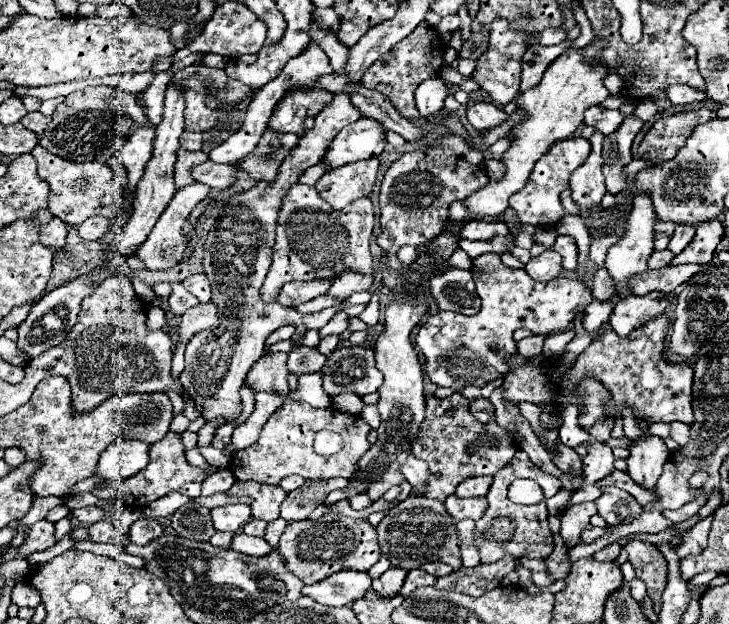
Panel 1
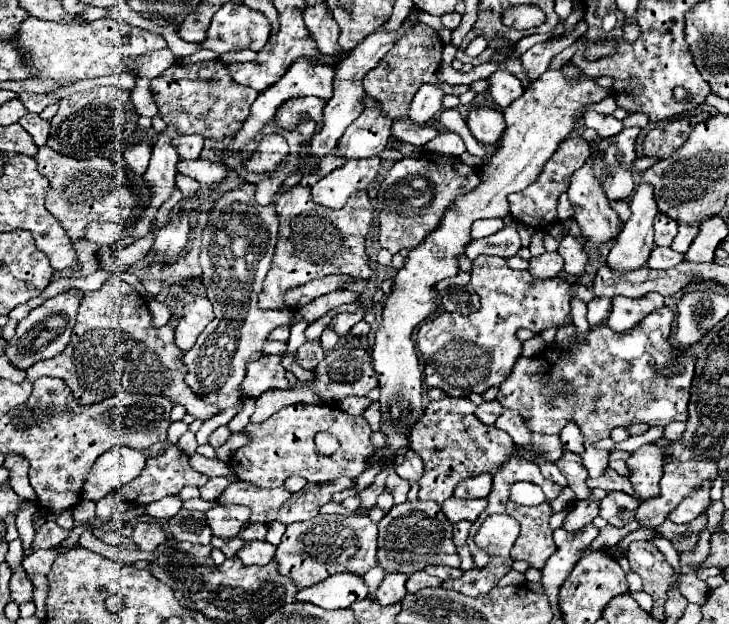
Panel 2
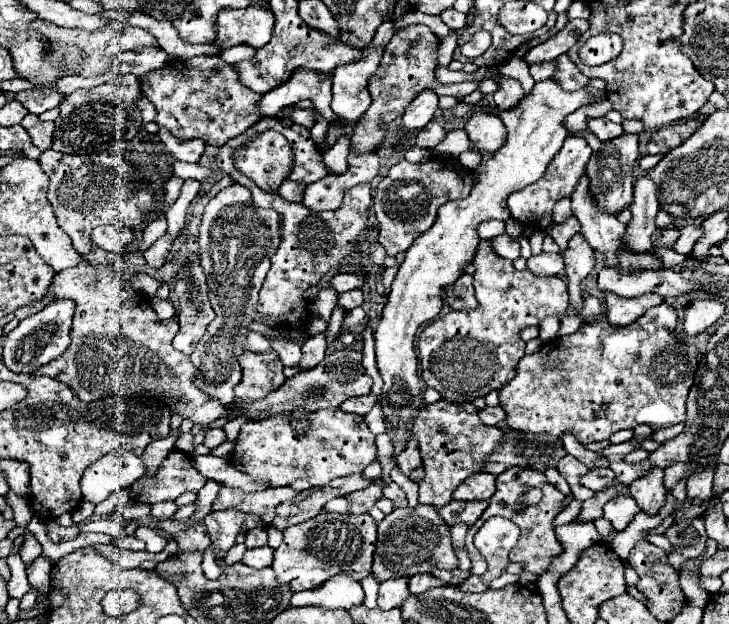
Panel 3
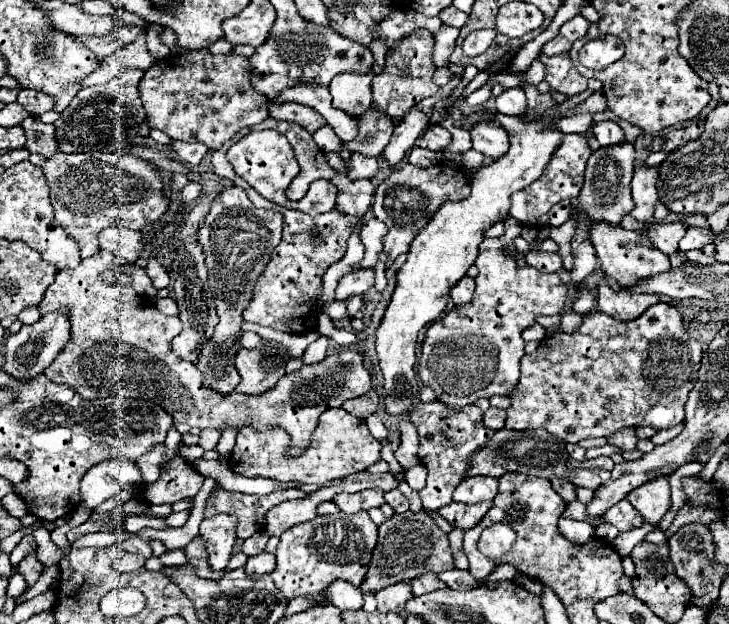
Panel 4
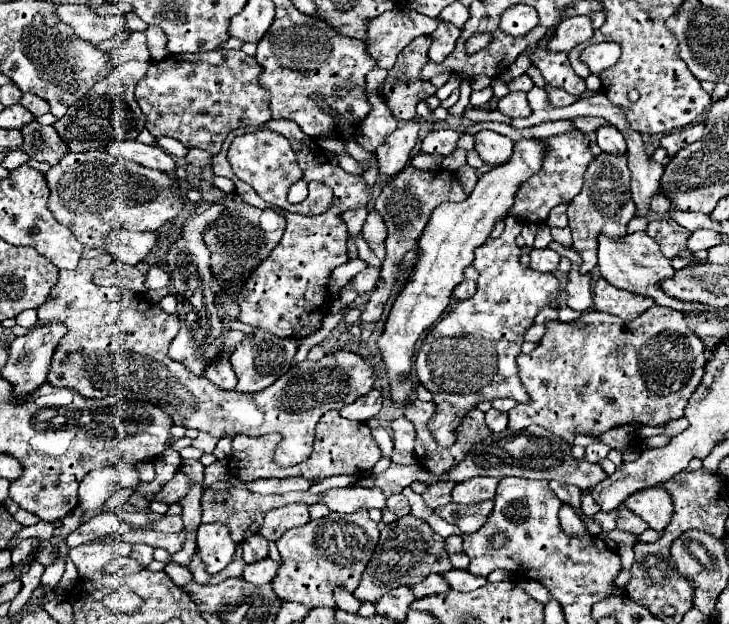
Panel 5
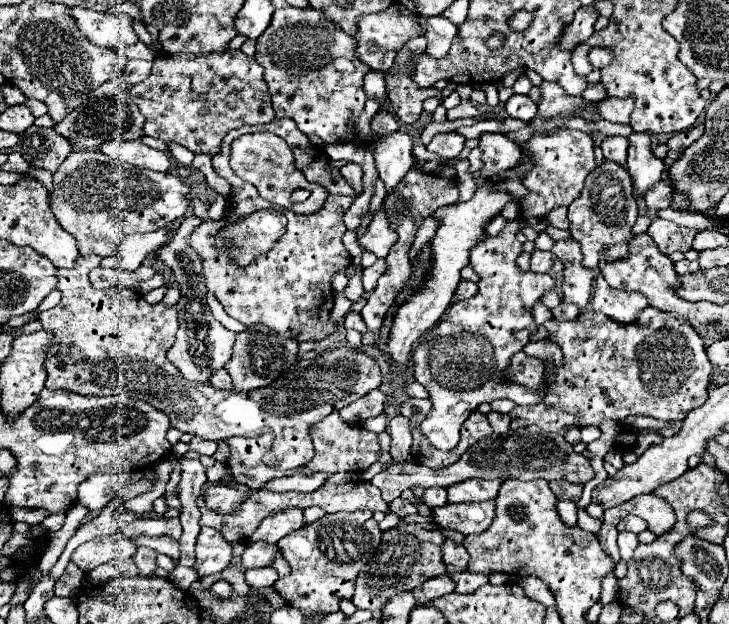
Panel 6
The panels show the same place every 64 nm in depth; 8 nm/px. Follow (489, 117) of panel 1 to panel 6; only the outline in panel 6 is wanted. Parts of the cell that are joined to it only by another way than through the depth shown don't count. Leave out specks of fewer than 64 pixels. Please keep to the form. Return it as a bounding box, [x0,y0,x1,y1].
[478,134,520,180]

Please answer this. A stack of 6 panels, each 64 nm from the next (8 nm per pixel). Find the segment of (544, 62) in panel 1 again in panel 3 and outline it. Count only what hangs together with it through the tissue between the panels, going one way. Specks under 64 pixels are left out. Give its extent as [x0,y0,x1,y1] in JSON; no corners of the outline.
[524,20,588,66]

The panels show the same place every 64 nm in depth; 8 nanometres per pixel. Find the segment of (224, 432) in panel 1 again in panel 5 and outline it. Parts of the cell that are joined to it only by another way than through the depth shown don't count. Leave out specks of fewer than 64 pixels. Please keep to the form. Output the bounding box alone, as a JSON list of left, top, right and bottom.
[192,432,218,452]

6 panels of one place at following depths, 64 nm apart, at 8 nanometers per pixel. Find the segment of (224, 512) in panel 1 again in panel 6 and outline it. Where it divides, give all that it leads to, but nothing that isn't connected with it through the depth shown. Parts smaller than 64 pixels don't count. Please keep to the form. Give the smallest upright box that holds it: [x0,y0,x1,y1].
[194,528,232,576]

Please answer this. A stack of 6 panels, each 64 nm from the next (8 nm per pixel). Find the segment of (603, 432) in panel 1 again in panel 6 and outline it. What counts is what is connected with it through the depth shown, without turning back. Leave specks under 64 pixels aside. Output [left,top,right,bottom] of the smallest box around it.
[508,308,712,434]

